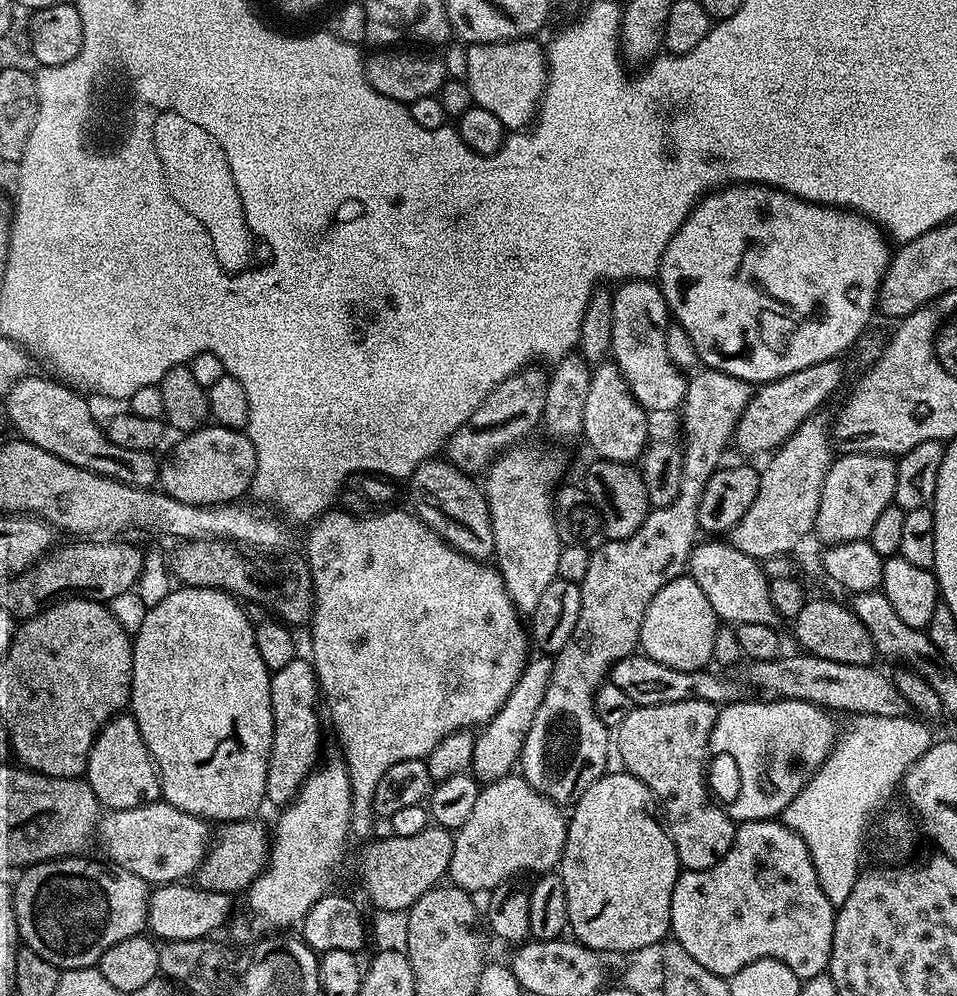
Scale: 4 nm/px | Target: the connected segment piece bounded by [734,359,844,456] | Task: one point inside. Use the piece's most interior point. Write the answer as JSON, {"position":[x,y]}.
{"position":[776,410]}

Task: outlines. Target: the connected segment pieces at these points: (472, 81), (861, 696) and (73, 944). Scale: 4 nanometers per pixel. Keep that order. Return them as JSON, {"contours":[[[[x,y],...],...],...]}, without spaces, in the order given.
{"contours":[[[[525,38],[522,40],[503,40],[497,44],[474,44],[467,49],[466,54],[466,83],[470,94],[472,95],[473,105],[477,108],[485,108],[490,110],[490,114],[494,114],[494,118],[498,118],[498,122],[502,122],[505,126],[505,129],[508,130],[524,130],[529,127],[537,119],[538,109],[540,106],[540,99],[544,96],[544,87],[548,85],[548,61],[546,59],[546,52],[543,47],[540,48],[536,45],[537,41],[532,38]]],[[[781,654],[776,660],[753,660],[747,666],[743,679],[749,685],[761,688],[761,693],[771,694],[781,700],[801,700],[827,708],[835,713],[852,712],[861,716],[907,716],[910,709],[906,698],[896,689],[891,675],[883,676],[876,666],[854,666],[846,662],[830,662],[830,658],[818,658],[807,654],[788,656]]],[[[84,856],[65,857],[29,865],[13,887],[19,939],[25,947],[62,970],[93,967],[115,942],[141,935],[147,927],[150,886],[145,880],[113,864],[104,865],[86,859]]]]}

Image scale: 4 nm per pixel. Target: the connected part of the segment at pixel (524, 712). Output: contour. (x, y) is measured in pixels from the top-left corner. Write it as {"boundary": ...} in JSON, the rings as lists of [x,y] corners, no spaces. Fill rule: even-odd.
{"boundary":[[[536,654],[529,659],[514,690],[510,690],[510,698],[475,733],[474,758],[471,775],[484,784],[493,784],[498,778],[513,775],[520,754],[524,750],[526,734],[530,734],[530,725],[534,722],[534,714],[538,714],[538,706],[542,706],[542,698],[546,698],[546,686],[550,686],[553,657],[548,654]],[[513,767],[513,768],[512,768]]]}

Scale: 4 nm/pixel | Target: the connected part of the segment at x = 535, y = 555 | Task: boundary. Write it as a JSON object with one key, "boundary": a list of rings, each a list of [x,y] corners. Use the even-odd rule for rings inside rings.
{"boundary":[[[528,446],[509,448],[501,454],[483,473],[482,489],[488,500],[493,526],[495,567],[506,582],[506,590],[517,610],[522,614],[531,614],[534,606],[538,606],[538,598],[542,598],[546,586],[558,579],[558,558],[562,541],[556,525],[556,489],[562,483],[560,475],[564,472],[564,460],[552,452],[543,452],[540,448],[524,447]]]}

